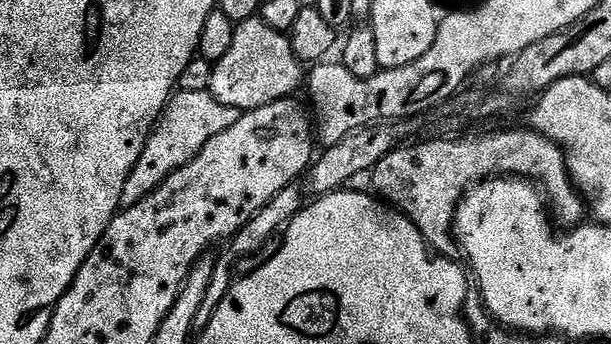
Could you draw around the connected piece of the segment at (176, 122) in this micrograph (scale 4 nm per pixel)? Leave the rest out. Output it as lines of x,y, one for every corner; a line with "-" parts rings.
178,90
165,106
165,112
158,119
157,126
150,131
147,145
143,153
139,153
139,161
135,161
131,177
127,177
127,185
123,185
122,208
143,201
143,197
147,197
160,183
167,181
171,173
191,162
203,149
203,145
211,141
211,137
231,129
231,125
235,125
242,114
231,105
223,105
209,90
199,93

